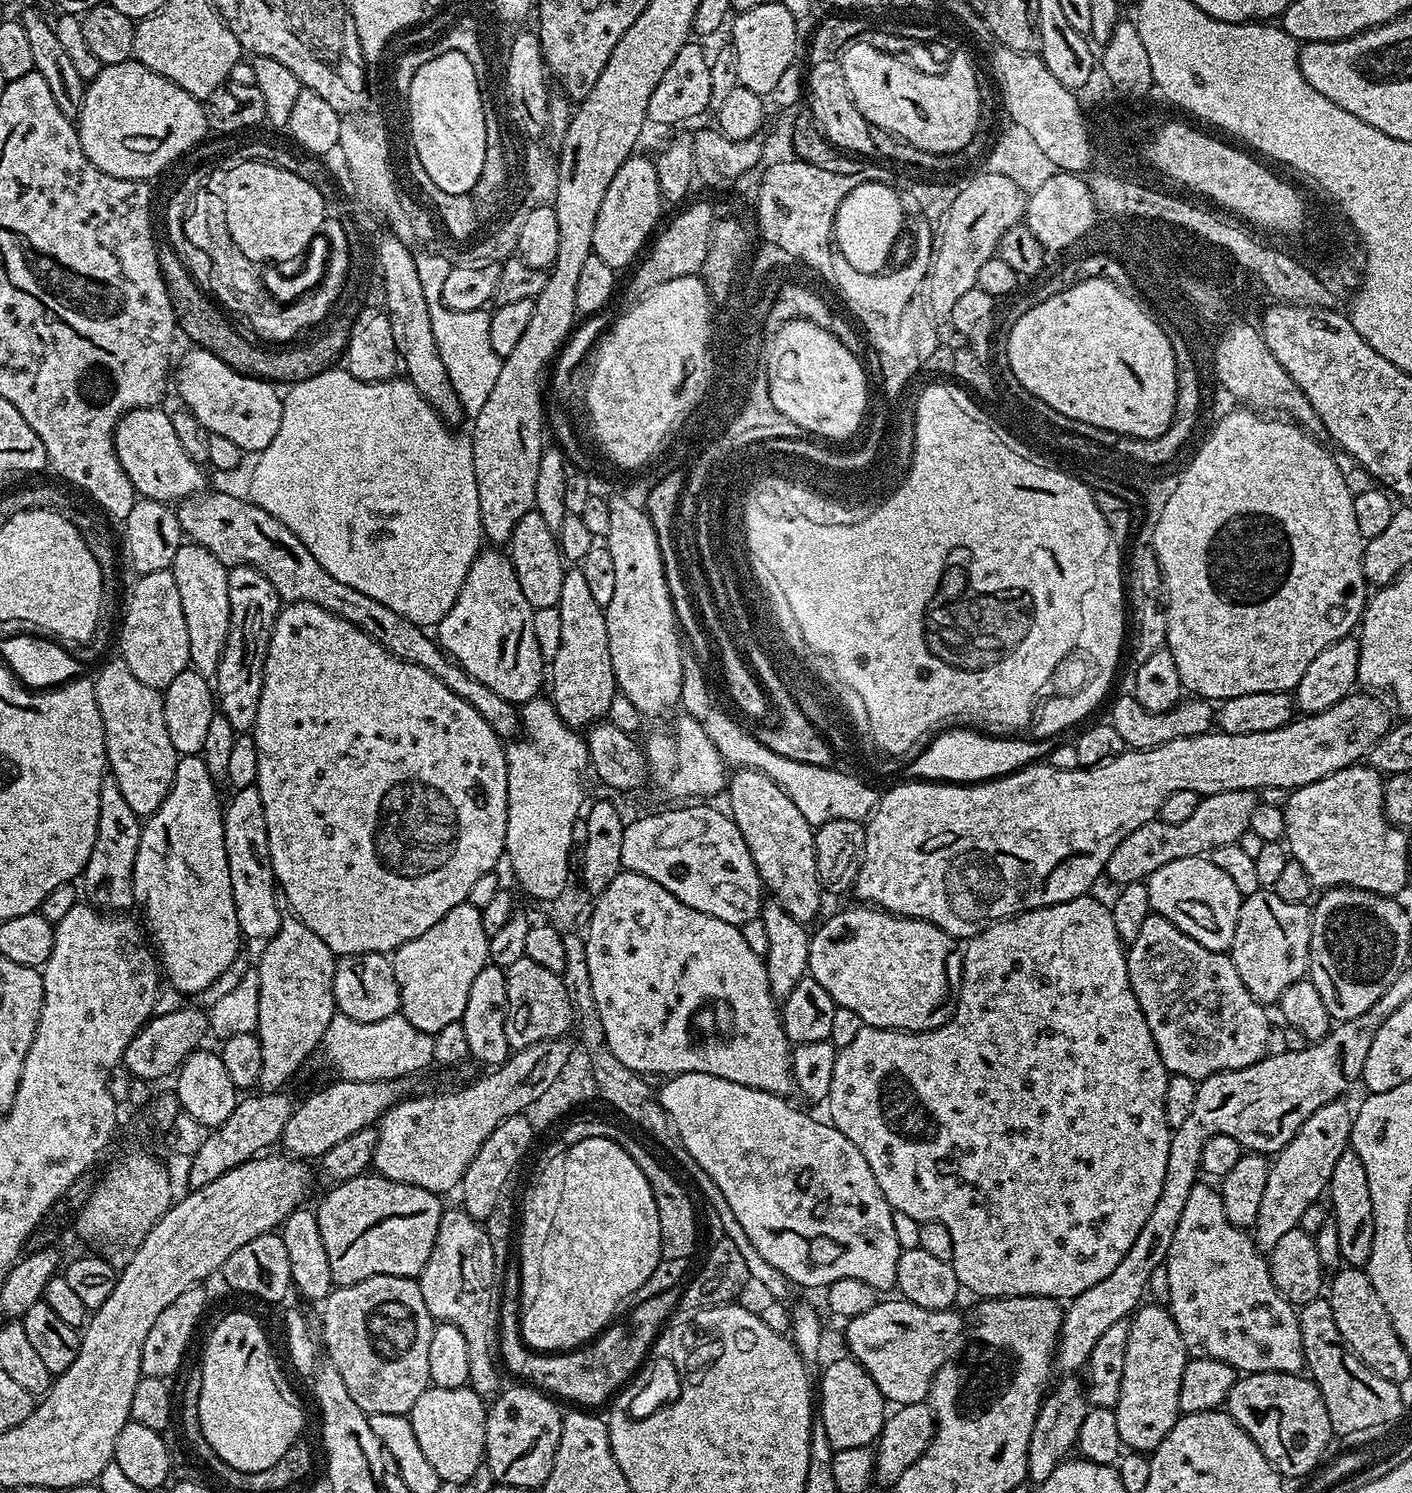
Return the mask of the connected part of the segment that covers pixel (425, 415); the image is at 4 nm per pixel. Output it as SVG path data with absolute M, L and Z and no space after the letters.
M328 366L325 372L313 371L305 380L295 381L291 385L292 389L286 392L282 426L278 426L278 434L274 434L270 443L259 449L257 455L260 457L252 472L251 499L295 528L308 541L316 555L327 564L328 569L347 584L353 584L358 590L380 600L400 616L420 626L435 625L454 606L466 582L466 574L470 574L470 566L482 551L480 540L484 536L484 523L480 517L480 477L476 475L473 441L469 437L467 440L464 436L455 436L444 425L443 418L439 416L441 413L434 407L433 401L411 379L365 378L356 376L347 367L332 367L336 366Z

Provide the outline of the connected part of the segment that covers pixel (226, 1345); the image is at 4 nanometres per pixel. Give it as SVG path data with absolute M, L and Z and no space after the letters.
M224 1316L208 1336L202 1364L204 1388L198 1402L198 1414L206 1440L230 1467L241 1470L269 1468L280 1461L293 1441L301 1439L304 1412L292 1401L290 1393L280 1389L276 1381L276 1360L271 1350L267 1334L260 1332L260 1324L252 1316Z

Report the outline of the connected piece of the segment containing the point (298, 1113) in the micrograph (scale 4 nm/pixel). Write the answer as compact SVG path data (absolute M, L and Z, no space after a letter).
M333 1079L333 1084L328 1084L325 1088L320 1088L317 1092L312 1092L304 1101L297 1103L292 1109L290 1122L286 1122L286 1130L282 1137L283 1151L297 1158L319 1158L323 1156L330 1146L338 1146L350 1138L350 1134L358 1134L358 1130L373 1127L383 1117L385 1112L405 1099L405 1081L399 1080L341 1080Z

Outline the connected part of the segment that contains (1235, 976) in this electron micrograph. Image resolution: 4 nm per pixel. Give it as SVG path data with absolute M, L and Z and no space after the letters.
M1159 910L1148 913L1146 922L1142 922L1142 930L1138 930L1138 938L1127 945L1128 977L1148 1019L1160 1056L1172 1072L1211 1074L1223 1068L1242 1068L1245 1064L1261 1060L1269 1051L1272 1024L1268 1021L1267 1010L1263 1008L1265 1005L1248 988L1235 959L1225 952L1203 944L1198 937L1179 928Z

